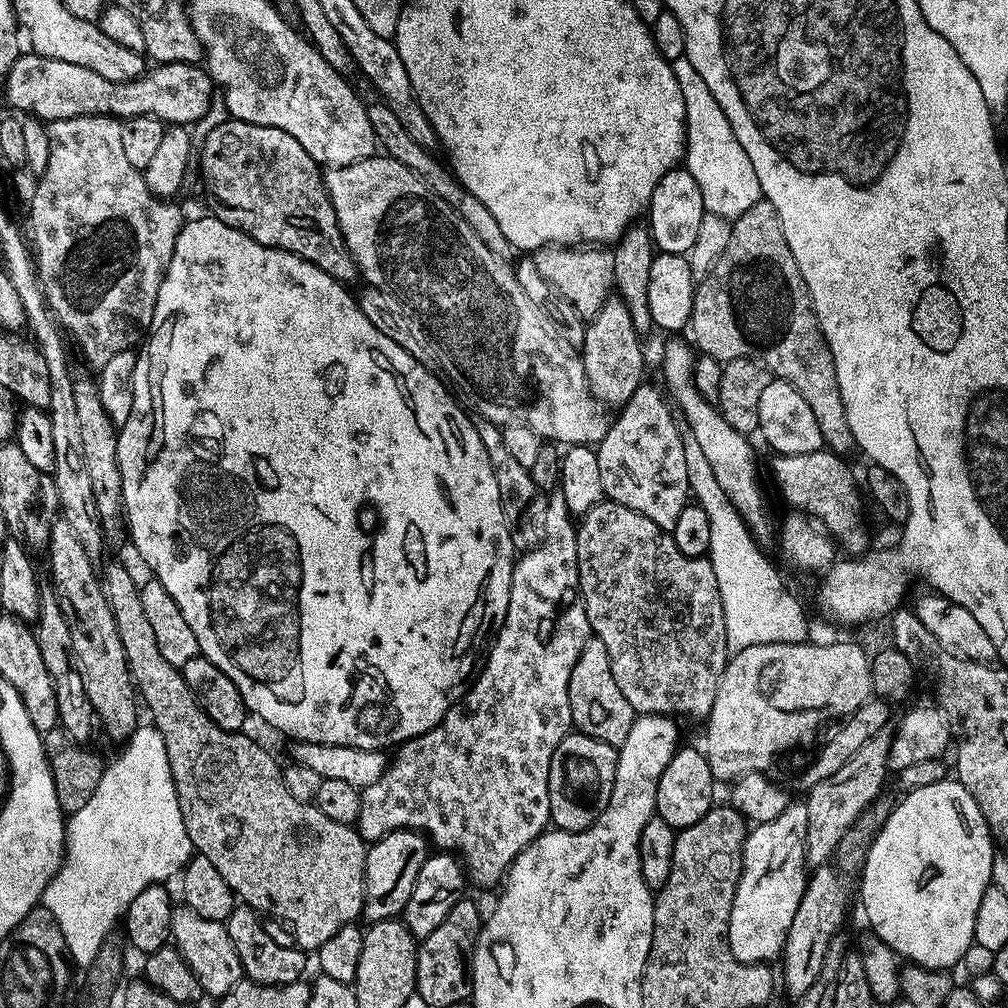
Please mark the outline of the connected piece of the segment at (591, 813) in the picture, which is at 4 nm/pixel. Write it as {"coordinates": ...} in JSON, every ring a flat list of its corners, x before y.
{"coordinates":[[575,730,558,742,558,750,554,750,554,758,550,758,550,774,548,789,550,790,551,823,561,832,581,832,592,825,606,810,610,802,610,794,614,790,616,777,617,749,611,748,606,742,598,742,598,738,590,738]]}

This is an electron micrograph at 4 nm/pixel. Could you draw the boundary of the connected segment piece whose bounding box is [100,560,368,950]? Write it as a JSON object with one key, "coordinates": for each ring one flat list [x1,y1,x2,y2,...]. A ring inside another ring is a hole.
{"coordinates":[[112,560,104,570,102,568,100,589,103,590,106,602,114,614,114,622,118,626,118,638,122,638,122,650,128,663,128,672,132,675,132,682,139,699,142,701,143,707,144,704,148,707,148,712,152,715,151,723,162,734,162,742,166,742,166,758,170,762,170,774,174,782,174,790,178,794,182,822,186,822,186,834,190,838,193,849,199,855,210,858,210,862,214,862,214,867,217,868,218,874,222,874,222,878,226,878,230,890,236,893,237,897,248,907,255,908,260,914,269,912,270,915,277,916,282,923,288,924,289,930,292,931,293,938,291,937,291,939,294,941,295,947,301,950,318,949,322,946,322,942,327,942,332,935,338,934,338,930,342,930,342,926,359,921,364,911,364,867,368,853,366,842,360,837,359,832,353,825,333,822,331,818,326,818,326,814,322,814,322,810,318,810,315,803,298,802,298,798,294,798,294,794,290,794,290,790,286,790,282,764,279,764,262,745,255,744,250,737,244,736,243,731,227,732,222,730,204,713,202,706,196,701,196,695,190,690,190,686,186,686,183,671,170,666,166,662,166,658,162,658,162,654,158,654,158,642,154,639,154,630,151,629,150,622,146,619,146,610,142,610,138,580,128,573,126,565]]}

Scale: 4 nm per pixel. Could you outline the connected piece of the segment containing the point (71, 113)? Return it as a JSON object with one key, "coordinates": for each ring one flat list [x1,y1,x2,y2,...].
{"coordinates":[[33,51,17,58,2,84,10,107,41,122,79,116,153,116,168,126,192,126,207,114,214,93,211,76,196,64,156,64,137,80,110,82,86,66,74,66,74,62,46,58]]}

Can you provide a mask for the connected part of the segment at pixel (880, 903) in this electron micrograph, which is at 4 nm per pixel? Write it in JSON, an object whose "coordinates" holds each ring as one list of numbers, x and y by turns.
{"coordinates":[[945,778,942,782,934,782,934,786,922,786,913,792,904,792,902,798,904,801,901,804,899,801,893,807,890,818,882,825,876,841,870,846,863,873,858,880,858,900,859,903,860,900,864,903,864,916,868,919,865,920,867,927,872,928,878,938,895,952,901,961,917,964,923,968,952,970,955,964,957,967,963,961,966,950,974,942,974,918,978,914,978,905,982,903,982,894,986,894,986,890,992,884,994,837,978,802,974,802,972,795,955,778]]}

